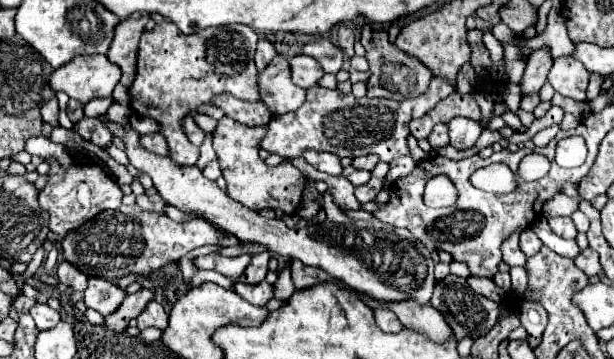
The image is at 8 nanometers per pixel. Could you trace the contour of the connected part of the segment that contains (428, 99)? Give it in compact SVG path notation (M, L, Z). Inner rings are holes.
M432 77L430 87L424 95L412 101L388 101L388 99L356 99L354 95L342 95L340 91L324 89L320 85L308 89L306 103L292 113L272 117L268 123L268 133L262 139L260 147L282 157L302 157L304 151L330 151L338 157L360 157L376 153L382 161L390 163L396 157L408 155L406 137L410 135L408 123L416 117L422 117L432 109L440 99L456 91L456 85Z

